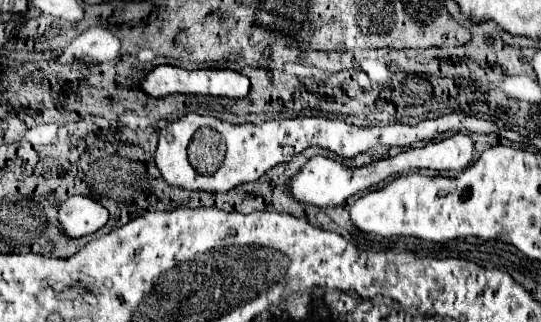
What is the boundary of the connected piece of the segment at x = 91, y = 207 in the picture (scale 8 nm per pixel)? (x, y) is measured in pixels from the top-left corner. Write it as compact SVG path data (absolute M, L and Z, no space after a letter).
M74 195L64 201L58 213L60 227L68 237L92 235L108 223L108 217L110 213L106 207L84 195Z

